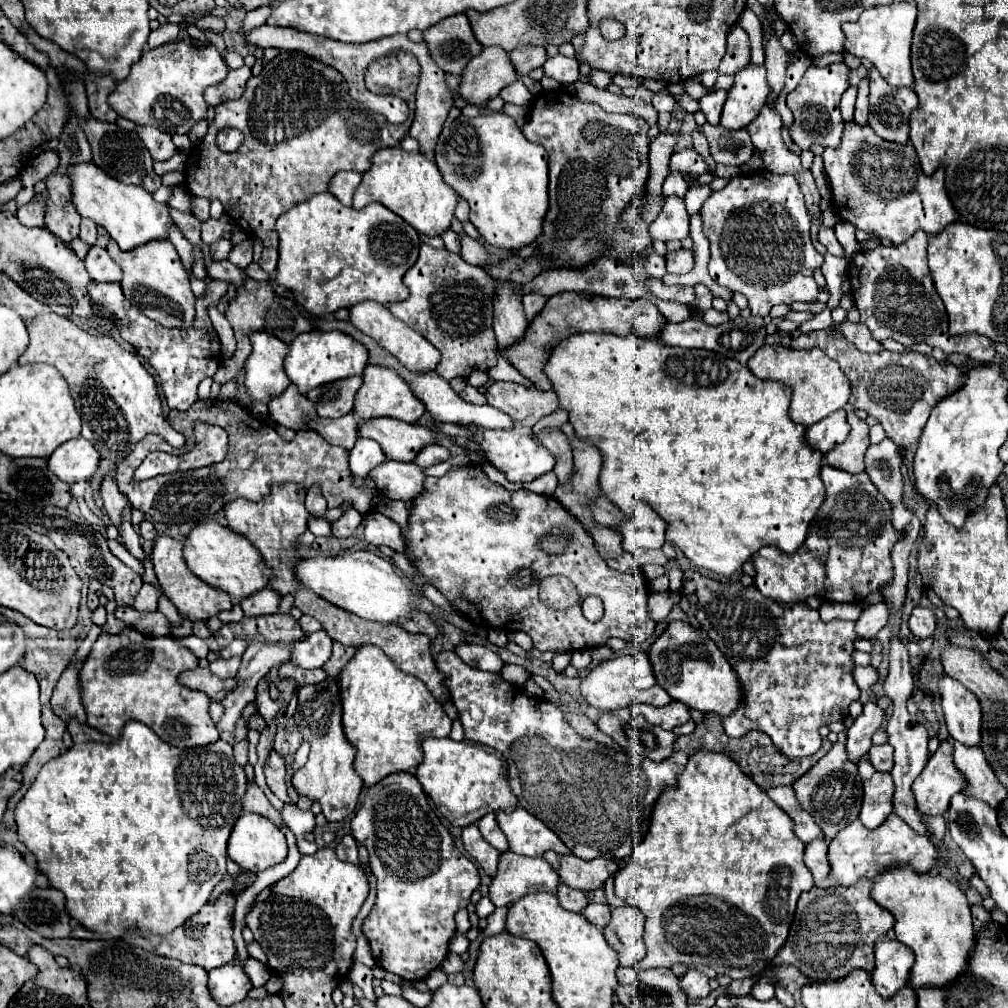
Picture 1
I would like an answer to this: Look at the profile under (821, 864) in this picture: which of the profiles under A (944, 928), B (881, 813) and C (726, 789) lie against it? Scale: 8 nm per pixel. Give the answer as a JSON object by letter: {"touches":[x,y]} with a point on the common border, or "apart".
{"A":"apart","B":"apart","C":{"touches":[807,866]}}

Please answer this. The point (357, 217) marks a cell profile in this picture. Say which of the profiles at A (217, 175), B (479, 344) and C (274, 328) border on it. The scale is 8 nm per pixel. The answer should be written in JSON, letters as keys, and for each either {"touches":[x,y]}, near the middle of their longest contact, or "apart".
{"A":{"touches":[288,210]},"B":{"touches":[403,281]},"C":{"touches":[295,300]}}

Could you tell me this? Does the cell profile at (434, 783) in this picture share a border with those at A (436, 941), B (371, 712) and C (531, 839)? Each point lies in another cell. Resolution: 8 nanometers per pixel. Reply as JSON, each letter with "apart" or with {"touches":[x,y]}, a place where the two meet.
{"A":{"touches":[420,785]},"B":{"touches":[422,748]},"C":{"touches":[506,811]}}

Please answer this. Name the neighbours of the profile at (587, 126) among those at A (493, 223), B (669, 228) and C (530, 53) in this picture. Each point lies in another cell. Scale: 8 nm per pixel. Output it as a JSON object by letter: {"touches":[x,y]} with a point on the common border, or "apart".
{"A":{"touches":[548,176]},"B":{"touches":[653,219]},"C":"apart"}

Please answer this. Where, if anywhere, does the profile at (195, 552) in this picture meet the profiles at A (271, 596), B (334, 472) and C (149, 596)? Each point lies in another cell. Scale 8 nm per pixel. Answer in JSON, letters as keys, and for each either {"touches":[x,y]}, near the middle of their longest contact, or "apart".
{"A":{"touches":[253,593]},"B":{"touches":[202,520]},"C":"apart"}

